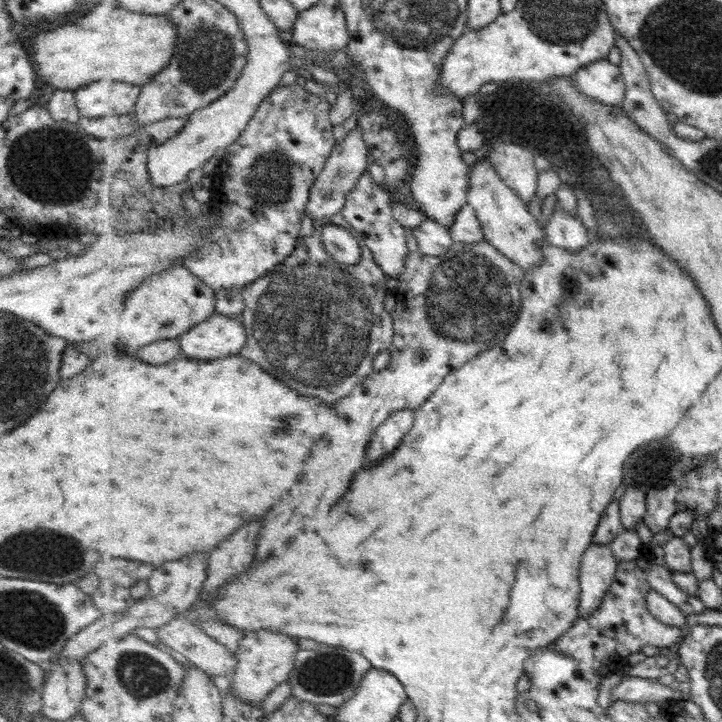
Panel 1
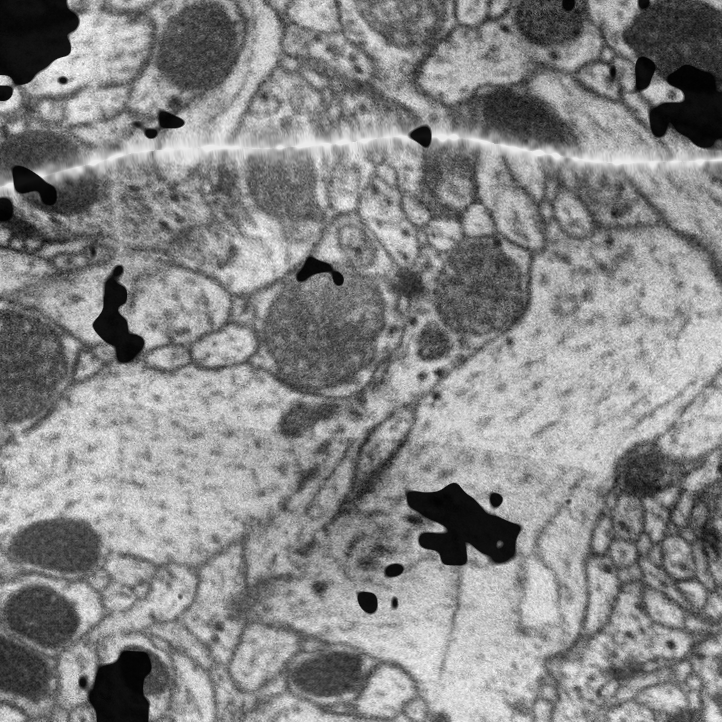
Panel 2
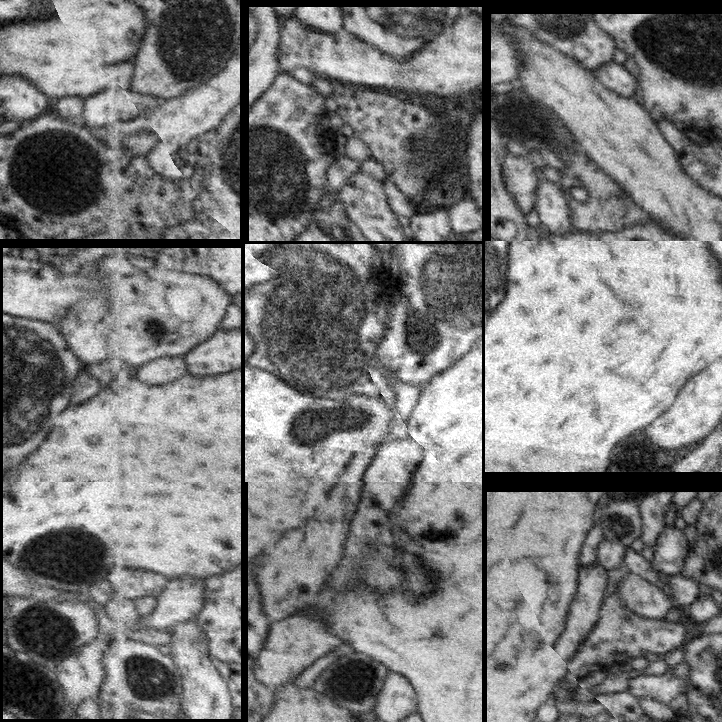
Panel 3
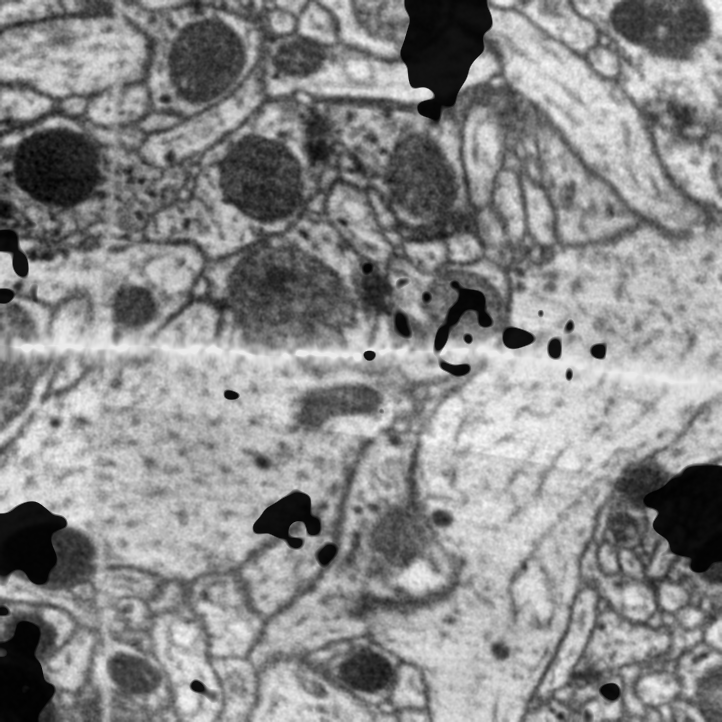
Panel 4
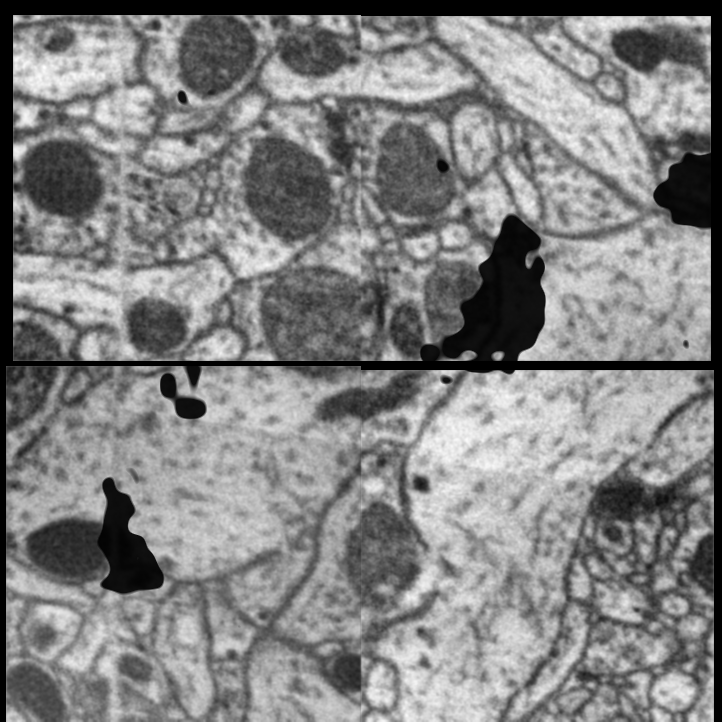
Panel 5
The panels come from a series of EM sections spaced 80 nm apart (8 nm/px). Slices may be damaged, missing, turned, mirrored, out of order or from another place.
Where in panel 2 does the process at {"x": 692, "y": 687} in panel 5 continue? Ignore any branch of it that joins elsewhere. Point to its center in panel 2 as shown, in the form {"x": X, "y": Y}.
{"x": 669, "y": 698}

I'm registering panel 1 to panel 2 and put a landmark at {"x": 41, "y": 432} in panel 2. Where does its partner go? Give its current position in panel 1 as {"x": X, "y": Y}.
{"x": 29, "y": 437}

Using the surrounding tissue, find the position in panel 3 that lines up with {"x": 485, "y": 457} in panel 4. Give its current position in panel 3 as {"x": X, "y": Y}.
{"x": 473, "y": 454}

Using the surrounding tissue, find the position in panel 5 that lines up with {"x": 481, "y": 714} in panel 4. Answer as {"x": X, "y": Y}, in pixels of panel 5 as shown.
{"x": 455, "y": 716}

